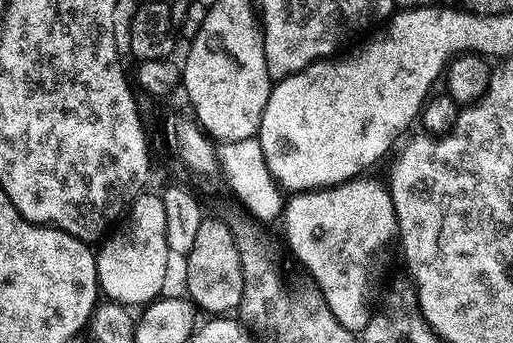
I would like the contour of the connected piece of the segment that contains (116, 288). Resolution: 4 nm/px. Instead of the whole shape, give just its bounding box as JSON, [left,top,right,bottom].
[96,192,171,308]

